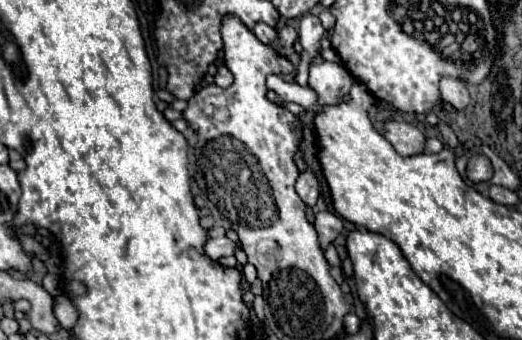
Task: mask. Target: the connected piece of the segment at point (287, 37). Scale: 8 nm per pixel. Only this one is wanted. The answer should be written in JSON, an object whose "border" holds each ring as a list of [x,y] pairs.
{"border":[[[283,27],[283,29],[279,31],[279,45],[281,45],[281,47],[285,47],[285,49],[293,47],[295,39],[297,39],[297,33],[295,33],[293,27]]]}

